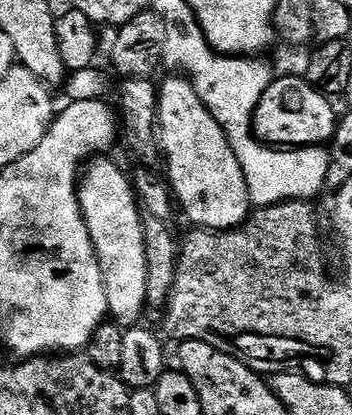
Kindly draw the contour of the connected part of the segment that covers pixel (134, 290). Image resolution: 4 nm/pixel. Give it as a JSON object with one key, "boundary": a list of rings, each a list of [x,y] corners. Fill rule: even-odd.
{"boundary":[[[96,160],[83,171],[82,181],[79,183],[80,211],[84,214],[84,223],[90,232],[92,247],[96,250],[96,259],[104,277],[104,291],[108,301],[108,314],[111,321],[127,328],[135,326],[146,313],[147,300],[147,260],[146,240],[144,239],[144,220],[141,207],[133,183],[108,160]]]}

